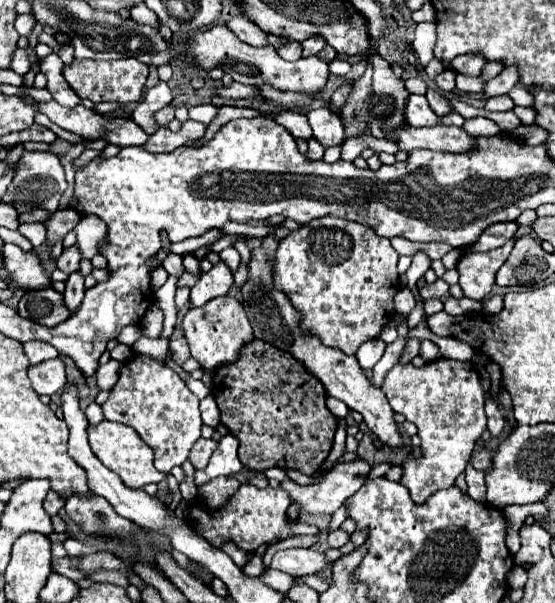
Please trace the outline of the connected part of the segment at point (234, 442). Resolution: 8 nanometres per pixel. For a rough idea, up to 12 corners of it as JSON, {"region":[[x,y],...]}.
{"region":[[220,439],[204,471],[196,471],[196,485],[212,477],[232,477],[242,471],[238,439]]}

